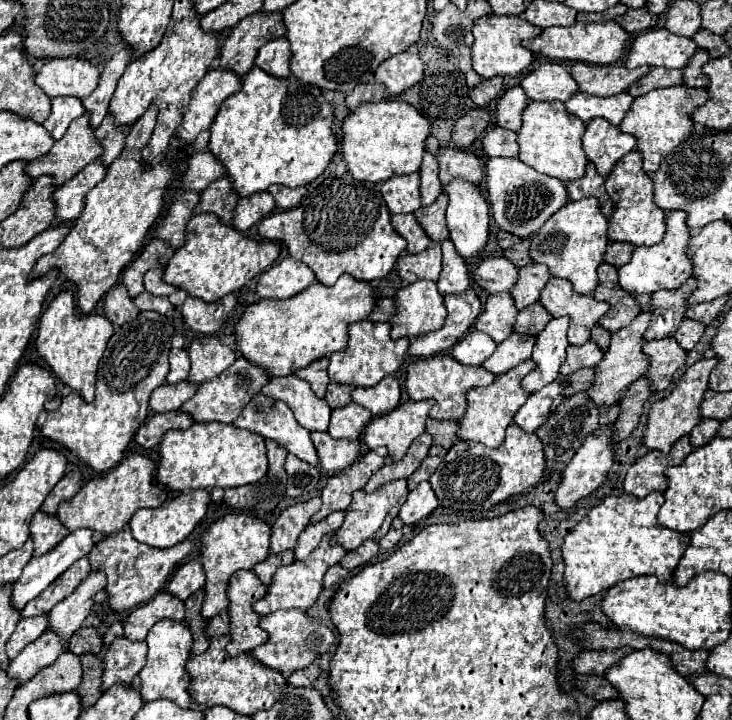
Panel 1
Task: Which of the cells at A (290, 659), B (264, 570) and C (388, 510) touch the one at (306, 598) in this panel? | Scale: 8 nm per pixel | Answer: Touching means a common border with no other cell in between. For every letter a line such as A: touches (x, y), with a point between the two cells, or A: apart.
A: touches (284, 609)
B: touches (278, 569)
C: touches (338, 542)

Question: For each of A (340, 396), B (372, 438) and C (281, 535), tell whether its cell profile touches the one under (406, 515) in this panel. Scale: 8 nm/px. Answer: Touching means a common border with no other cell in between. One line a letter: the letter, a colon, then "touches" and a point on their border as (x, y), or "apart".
A: apart
B: apart
C: apart

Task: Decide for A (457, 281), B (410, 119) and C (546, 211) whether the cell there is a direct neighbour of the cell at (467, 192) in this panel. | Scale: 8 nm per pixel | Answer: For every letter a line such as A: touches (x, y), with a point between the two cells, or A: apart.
A: touches (456, 249)
B: apart
C: touches (489, 211)

